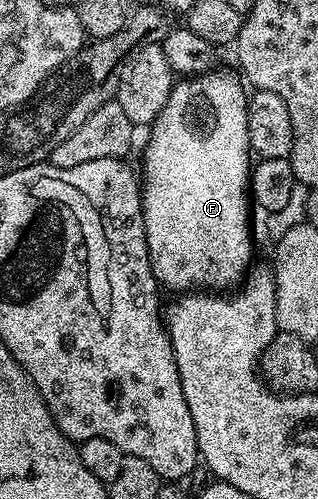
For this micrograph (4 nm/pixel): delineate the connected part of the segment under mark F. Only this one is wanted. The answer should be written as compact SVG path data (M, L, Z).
M213 69L203 75L184 77L173 86L170 97L150 124L152 136L148 139L148 149L144 155L144 175L142 171L142 202L144 204L144 232L148 246L148 260L157 284L161 288L170 287L173 291L187 292L189 289L232 289L247 276L252 259L252 227L248 224L250 208L250 176L254 166L253 149L248 140L248 97L245 84L239 74Z

